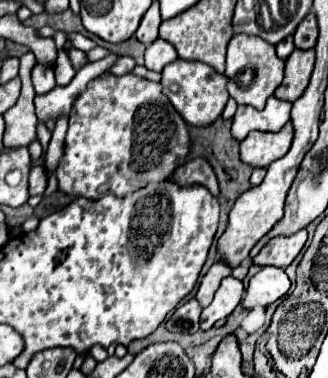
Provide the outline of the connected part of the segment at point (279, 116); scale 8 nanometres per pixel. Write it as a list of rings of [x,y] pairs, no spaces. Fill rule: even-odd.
[[[275,96],[267,100],[267,106],[263,110],[255,110],[253,106],[239,106],[233,116],[231,136],[237,142],[243,142],[245,136],[253,130],[277,132],[289,122],[289,112],[291,112],[291,104],[277,102]]]

